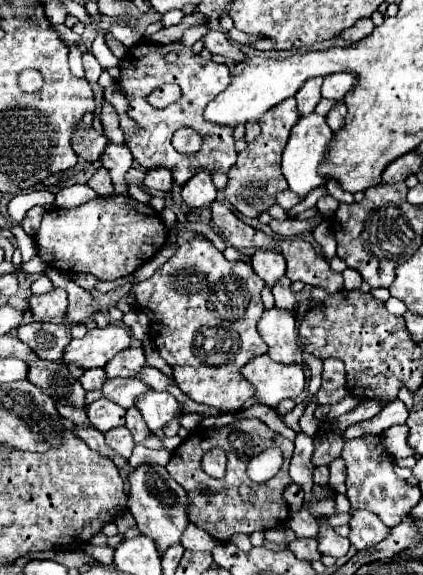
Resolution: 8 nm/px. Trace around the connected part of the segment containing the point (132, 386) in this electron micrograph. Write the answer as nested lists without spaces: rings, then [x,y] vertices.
[[[106,379],[102,387],[102,397],[128,409],[130,405],[134,405],[138,395],[142,395],[146,389],[148,387],[138,379]]]

